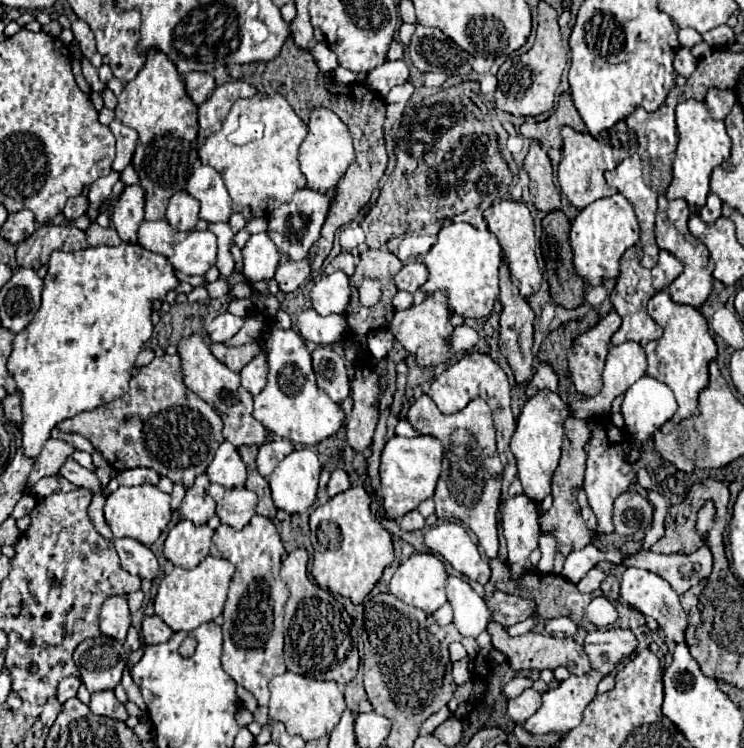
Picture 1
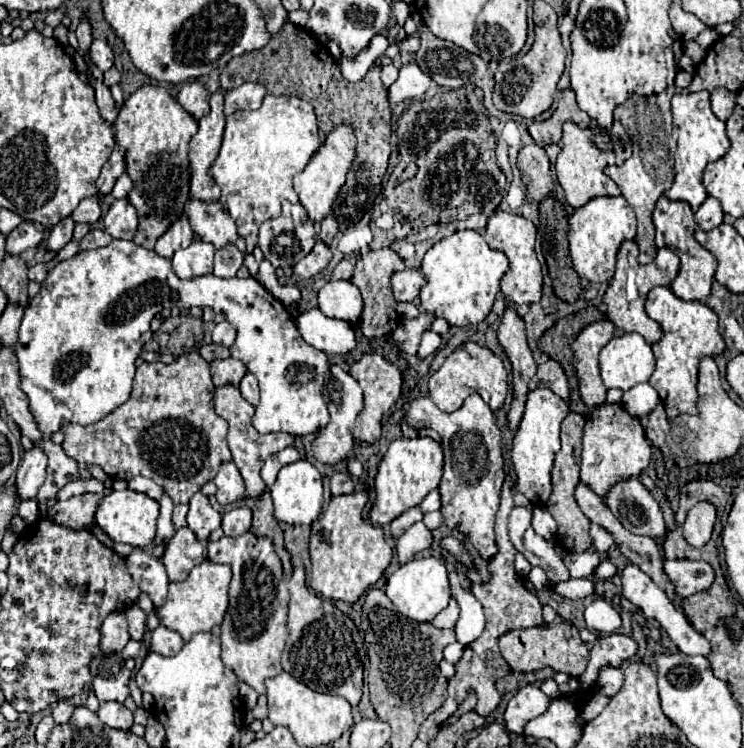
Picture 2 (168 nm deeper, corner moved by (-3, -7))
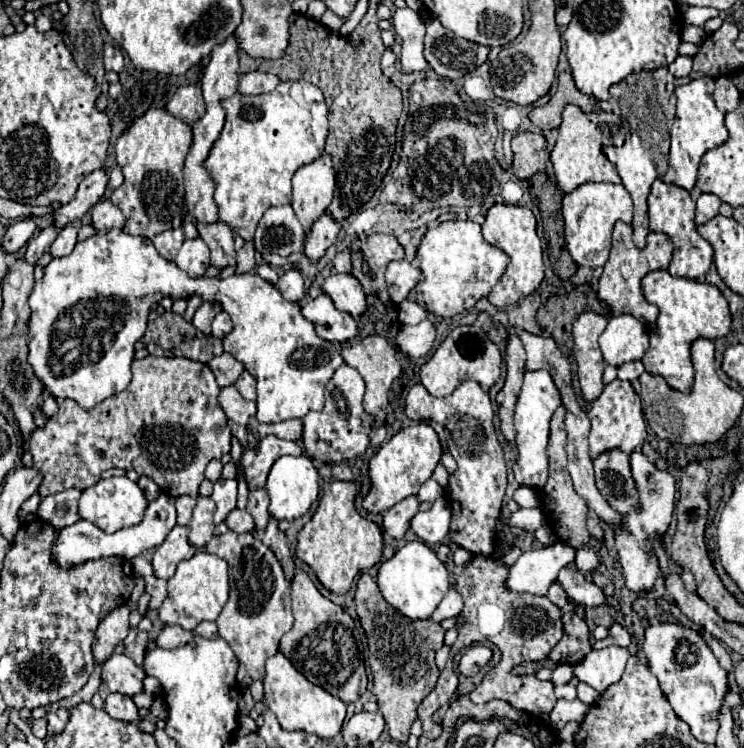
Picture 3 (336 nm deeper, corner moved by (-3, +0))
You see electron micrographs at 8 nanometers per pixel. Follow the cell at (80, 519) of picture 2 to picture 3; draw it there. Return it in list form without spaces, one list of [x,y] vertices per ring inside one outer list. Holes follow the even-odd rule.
[[[71,488],[71,490],[63,490],[59,494],[47,496],[41,500],[35,516],[53,524],[55,528],[67,528],[73,526],[75,522],[81,520],[79,516],[79,498],[81,498],[81,490]]]

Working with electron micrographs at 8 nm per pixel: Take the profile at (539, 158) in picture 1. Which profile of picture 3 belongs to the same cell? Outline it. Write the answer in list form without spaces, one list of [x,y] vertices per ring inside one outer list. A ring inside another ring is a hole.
[[[519,132],[511,140],[513,148],[513,174],[519,180],[529,180],[539,172],[545,172],[545,166],[549,162],[549,150],[547,140],[543,134],[533,132]]]

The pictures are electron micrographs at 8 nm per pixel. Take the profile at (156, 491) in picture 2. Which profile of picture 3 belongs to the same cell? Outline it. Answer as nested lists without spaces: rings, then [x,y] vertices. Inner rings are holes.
[[[141,476],[141,478],[137,480],[137,484],[139,484],[139,488],[145,492],[147,500],[155,500],[155,498],[161,494],[161,488],[159,488],[151,478],[147,478],[147,476]]]

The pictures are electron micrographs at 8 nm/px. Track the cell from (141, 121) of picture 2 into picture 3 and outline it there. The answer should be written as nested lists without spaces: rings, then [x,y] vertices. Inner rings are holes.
[[[153,106],[143,116],[135,118],[133,124],[119,136],[115,144],[115,154],[117,154],[117,164],[121,166],[125,174],[125,182],[117,190],[113,190],[111,202],[117,204],[127,216],[127,222],[123,228],[125,232],[153,238],[159,232],[181,226],[181,220],[183,220],[181,216],[183,214],[183,174],[181,170],[183,170],[185,156],[191,148],[191,140],[193,136],[191,136],[189,124],[185,124],[181,118],[177,118],[165,108],[153,108]]]

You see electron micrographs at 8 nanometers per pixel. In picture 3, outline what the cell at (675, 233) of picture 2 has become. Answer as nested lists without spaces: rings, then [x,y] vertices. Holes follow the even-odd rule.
[[[655,180],[649,194],[649,228],[653,232],[663,232],[671,238],[675,250],[673,260],[669,264],[669,274],[689,280],[703,280],[713,264],[713,248],[711,244],[701,238],[695,226],[695,202],[691,200],[689,192],[683,188],[677,188],[673,184],[665,184],[661,180]]]

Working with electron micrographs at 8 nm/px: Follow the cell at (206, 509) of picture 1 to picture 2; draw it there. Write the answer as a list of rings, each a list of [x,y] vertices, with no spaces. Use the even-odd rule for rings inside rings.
[[[203,493],[193,495],[189,501],[189,513],[187,513],[187,523],[189,529],[197,535],[197,539],[209,539],[209,535],[221,527],[221,513],[217,513],[211,505],[209,499]]]

